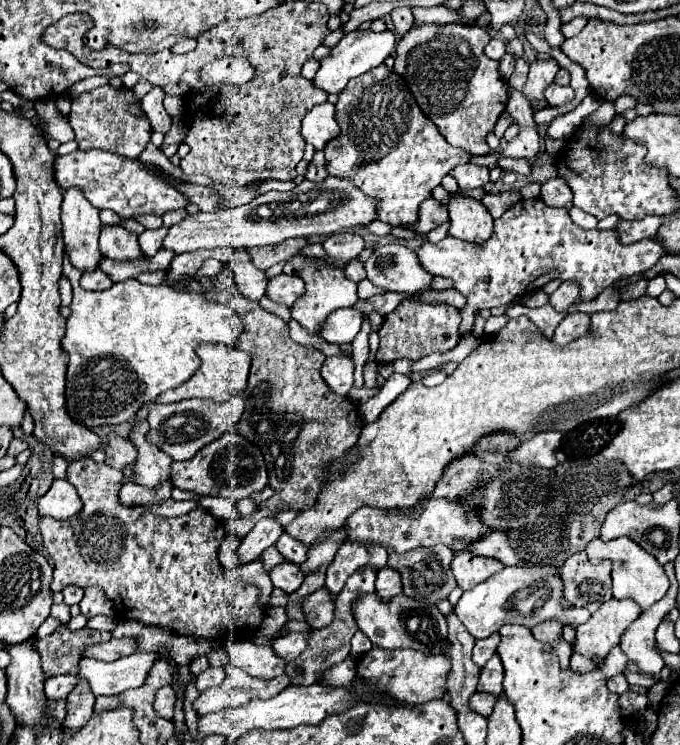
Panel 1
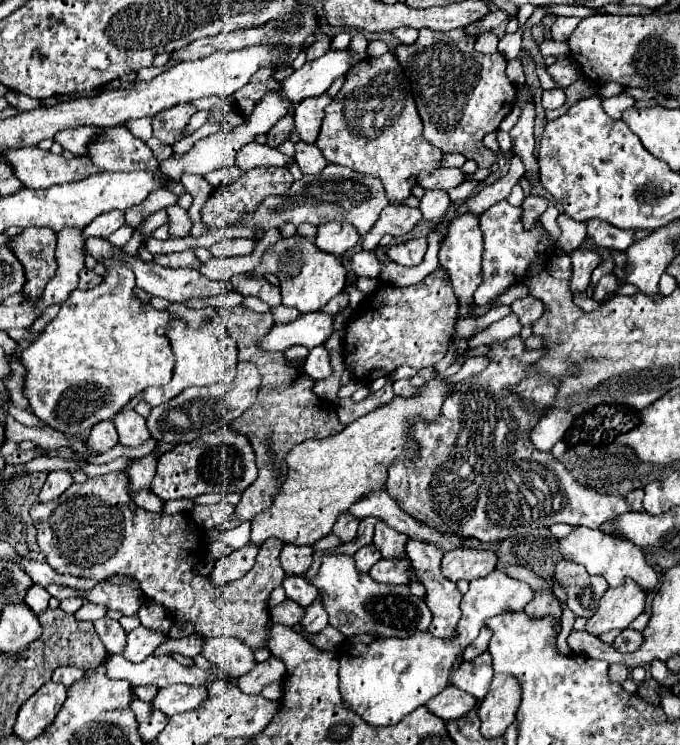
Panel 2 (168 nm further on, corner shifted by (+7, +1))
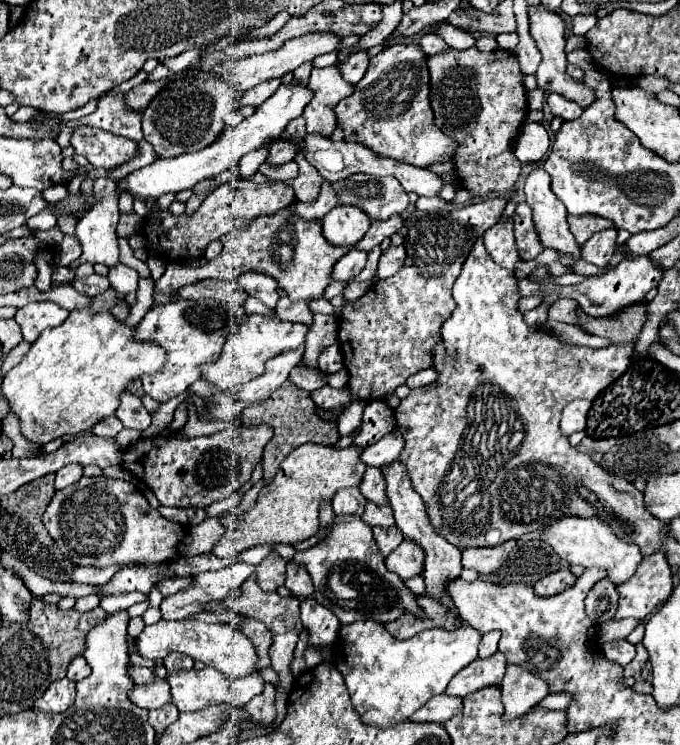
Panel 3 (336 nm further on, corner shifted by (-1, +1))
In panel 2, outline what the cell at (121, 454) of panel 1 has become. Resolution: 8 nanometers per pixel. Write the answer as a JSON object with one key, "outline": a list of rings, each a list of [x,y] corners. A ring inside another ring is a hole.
{"outline":[[[102,421],[102,423],[94,425],[90,431],[90,437],[88,437],[88,445],[96,451],[102,451],[102,453],[112,449],[114,445],[118,445],[118,433],[116,433],[114,423]]]}

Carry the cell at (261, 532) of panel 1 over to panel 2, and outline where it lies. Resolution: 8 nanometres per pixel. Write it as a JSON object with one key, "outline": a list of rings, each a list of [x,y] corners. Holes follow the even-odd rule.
{"outline":[[[246,545],[242,549],[236,549],[232,555],[216,563],[216,569],[210,575],[210,583],[214,583],[216,587],[226,587],[226,583],[244,577],[252,569],[256,555],[258,555],[256,545]]]}

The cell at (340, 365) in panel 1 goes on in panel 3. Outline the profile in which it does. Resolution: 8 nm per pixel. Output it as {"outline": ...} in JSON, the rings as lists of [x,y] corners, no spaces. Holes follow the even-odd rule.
{"outline":[[[332,345],[332,347],[326,347],[320,357],[318,357],[318,369],[324,371],[324,373],[336,373],[344,367],[344,359],[342,359],[342,353],[340,353],[340,347],[338,345]]]}

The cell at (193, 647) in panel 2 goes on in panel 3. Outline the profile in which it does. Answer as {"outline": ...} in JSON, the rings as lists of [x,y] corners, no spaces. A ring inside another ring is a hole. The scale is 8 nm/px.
{"outline":[[[132,667],[130,675],[132,675],[132,679],[134,679],[136,683],[150,683],[150,681],[156,681],[156,667],[154,667],[154,669]]]}

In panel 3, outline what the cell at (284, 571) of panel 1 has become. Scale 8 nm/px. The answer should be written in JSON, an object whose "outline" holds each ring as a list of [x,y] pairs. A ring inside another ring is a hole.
{"outline":[[[314,597],[302,599],[302,623],[310,631],[308,645],[320,645],[320,647],[330,647],[338,635],[340,623],[338,617],[322,607]]]}

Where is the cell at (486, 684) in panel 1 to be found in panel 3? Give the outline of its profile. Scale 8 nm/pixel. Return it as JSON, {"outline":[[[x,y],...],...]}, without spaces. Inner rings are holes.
{"outline":[[[498,651],[488,659],[474,659],[460,669],[446,687],[448,695],[466,697],[484,687],[498,687],[506,671],[506,657]]]}

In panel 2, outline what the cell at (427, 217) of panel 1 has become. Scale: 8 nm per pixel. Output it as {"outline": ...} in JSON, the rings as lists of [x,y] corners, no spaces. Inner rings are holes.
{"outline":[[[388,205],[380,217],[378,217],[378,223],[374,223],[374,227],[370,229],[370,233],[366,233],[362,239],[360,239],[360,245],[362,249],[366,251],[372,251],[378,241],[382,239],[382,235],[394,235],[394,237],[402,237],[406,235],[408,231],[412,231],[412,227],[422,219],[422,213],[418,209],[412,209],[412,207],[404,207],[404,205]]]}

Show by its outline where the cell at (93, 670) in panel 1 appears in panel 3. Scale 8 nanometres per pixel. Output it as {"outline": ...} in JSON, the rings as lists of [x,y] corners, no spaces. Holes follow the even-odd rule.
{"outline":[[[212,667],[176,671],[176,673],[170,673],[166,677],[166,681],[172,685],[172,699],[174,699],[174,705],[178,707],[178,711],[198,711],[198,709],[204,709],[208,705],[218,705],[218,703],[244,707],[254,695],[262,693],[262,689],[264,689],[264,679],[258,673],[246,675],[242,679],[234,679],[234,677],[222,675],[220,671],[216,671]]]}

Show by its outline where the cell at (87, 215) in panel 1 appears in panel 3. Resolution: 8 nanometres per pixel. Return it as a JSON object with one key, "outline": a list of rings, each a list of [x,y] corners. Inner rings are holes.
{"outline":[[[34,301],[28,303],[26,307],[20,307],[14,315],[14,321],[20,325],[24,339],[34,343],[44,329],[62,325],[68,313],[70,313],[68,309],[60,307],[54,301]]]}

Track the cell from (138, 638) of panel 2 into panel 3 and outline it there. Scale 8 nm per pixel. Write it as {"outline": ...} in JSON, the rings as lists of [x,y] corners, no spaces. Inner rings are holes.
{"outline":[[[158,621],[154,625],[146,625],[144,631],[138,635],[138,653],[144,659],[158,659],[166,657],[172,651],[180,651],[190,655],[196,661],[202,661],[208,667],[214,667],[222,671],[224,675],[232,677],[246,677],[256,671],[258,665],[258,653],[252,641],[236,629],[232,623],[218,623],[208,625],[200,621]]]}

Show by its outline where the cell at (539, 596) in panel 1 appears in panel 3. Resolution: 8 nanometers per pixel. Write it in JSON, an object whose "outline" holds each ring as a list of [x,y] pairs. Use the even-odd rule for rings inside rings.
{"outline":[[[362,619],[340,627],[332,661],[346,679],[350,701],[360,721],[386,729],[406,721],[430,697],[444,693],[450,679],[478,657],[480,641],[482,633],[466,621],[460,621],[452,631],[436,627],[400,641],[394,639],[382,623]]]}

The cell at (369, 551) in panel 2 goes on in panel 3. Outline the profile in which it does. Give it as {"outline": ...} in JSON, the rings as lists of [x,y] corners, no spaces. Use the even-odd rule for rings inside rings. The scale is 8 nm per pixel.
{"outline":[[[374,527],[374,539],[378,545],[378,553],[384,557],[388,557],[404,541],[398,527],[394,527],[394,531],[382,531],[380,527]]]}

